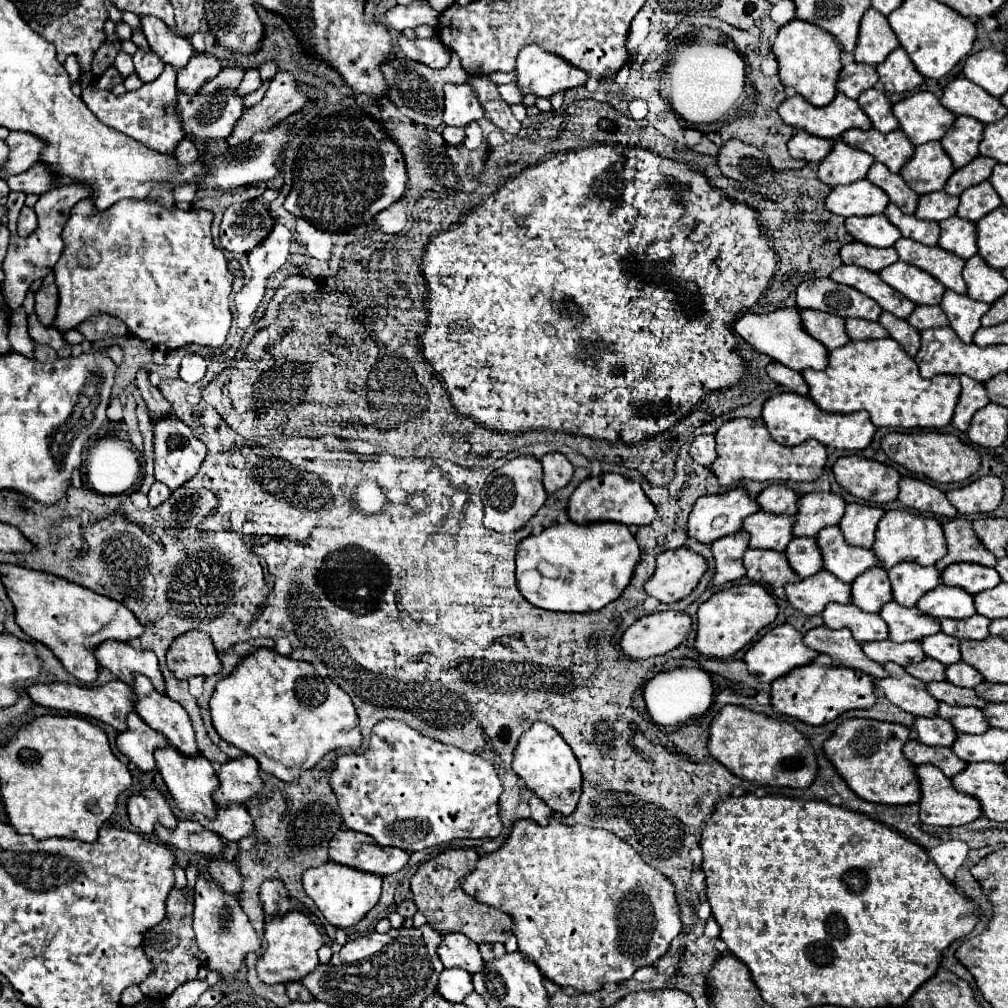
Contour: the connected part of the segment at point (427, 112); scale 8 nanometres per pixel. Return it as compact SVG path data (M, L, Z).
M453 57L449 67L441 69L441 71L429 69L427 65L421 65L417 61L393 59L393 61L389 61L389 65L385 63L383 73L385 73L385 81L389 85L389 97L393 99L395 107L401 109L405 113L405 117L411 119L413 123L427 125L427 127L439 127L443 123L443 85L445 83L459 85L459 83L465 83L465 79L469 77L465 73L465 69L461 67L461 63L457 61L457 57Z

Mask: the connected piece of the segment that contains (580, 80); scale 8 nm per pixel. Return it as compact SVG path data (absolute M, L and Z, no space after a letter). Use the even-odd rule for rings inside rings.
M527 45L517 57L515 83L523 97L529 93L535 97L551 97L559 91L583 87L587 79L581 69L573 69L567 61L545 53L537 45Z

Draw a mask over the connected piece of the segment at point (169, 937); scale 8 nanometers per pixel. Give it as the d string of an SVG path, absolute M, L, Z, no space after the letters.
M187 887L173 889L173 893L169 893L169 899L167 899L165 919L159 925L155 925L153 929L149 929L149 933L145 933L143 947L145 947L147 955L151 957L151 961L155 965L155 973L149 975L139 985L147 999L153 999L153 1001L167 999L179 985L195 981L199 967L205 965L205 957L201 957L201 951L197 949L195 933L193 933L193 927L191 927L193 903L187 901L187 891L189 891Z

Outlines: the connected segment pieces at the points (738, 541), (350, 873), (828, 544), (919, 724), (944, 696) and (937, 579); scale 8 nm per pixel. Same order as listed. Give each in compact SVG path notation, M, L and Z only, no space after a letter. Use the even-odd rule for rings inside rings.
M739 531L735 535L727 535L723 539L717 539L711 547L717 563L717 571L711 581L713 585L719 587L745 577L743 555L745 555L745 549L749 547L749 533Z
M327 861L325 865L307 869L303 873L303 889L325 915L325 919L335 927L351 927L359 923L379 901L383 879L371 873L361 873L357 869L349 869L345 865L337 865L335 861Z
M839 527L823 529L817 535L817 543L823 553L823 567L845 583L853 583L871 567L881 567L881 561L877 561L877 555L871 549L849 545L845 537L841 537Z
M917 717L915 721L915 735L921 743L931 745L931 747L951 747L957 731L953 729L951 721L943 719L943 717Z
M941 681L941 683L929 683L927 685L929 693L937 699L943 701L947 705L973 705L979 709L985 709L985 705L989 701L977 697L977 693L973 689L965 689L965 687L955 687L953 683Z
M899 563L887 573L893 587L893 597L903 607L913 607L925 593L941 583L941 573L935 565L923 567L917 563Z

